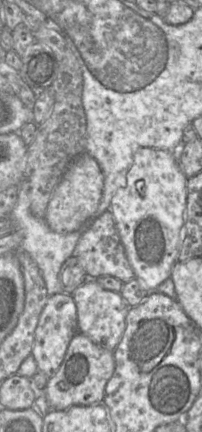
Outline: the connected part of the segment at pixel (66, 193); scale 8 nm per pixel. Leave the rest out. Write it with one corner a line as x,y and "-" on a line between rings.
84,152
65,170
47,205
45,221
57,233
78,230
97,210
103,191
104,177
98,162

